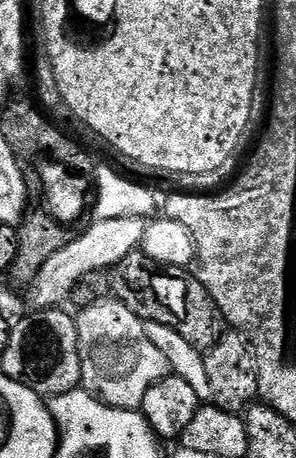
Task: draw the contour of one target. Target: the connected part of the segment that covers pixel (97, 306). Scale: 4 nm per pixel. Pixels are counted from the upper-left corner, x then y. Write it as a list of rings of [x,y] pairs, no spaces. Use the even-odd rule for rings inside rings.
[[[115,298],[96,300],[88,304],[74,319],[78,338],[82,341],[80,361],[81,381],[104,403],[112,408],[139,409],[146,390],[170,374],[166,354],[146,338],[145,321],[127,304]]]

